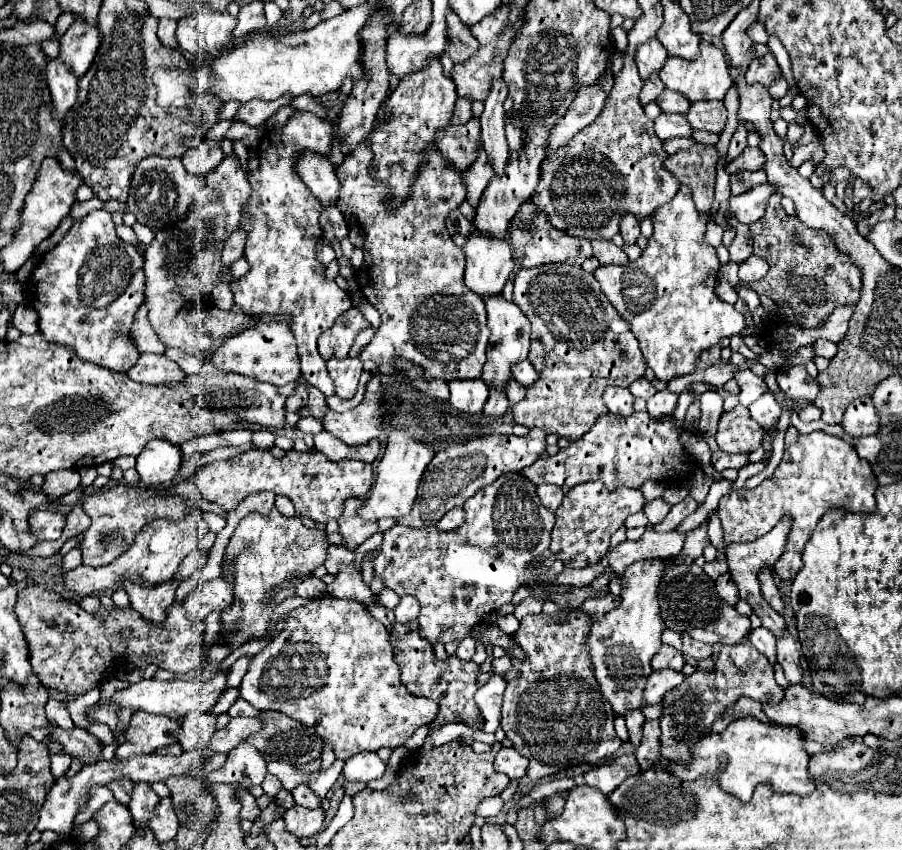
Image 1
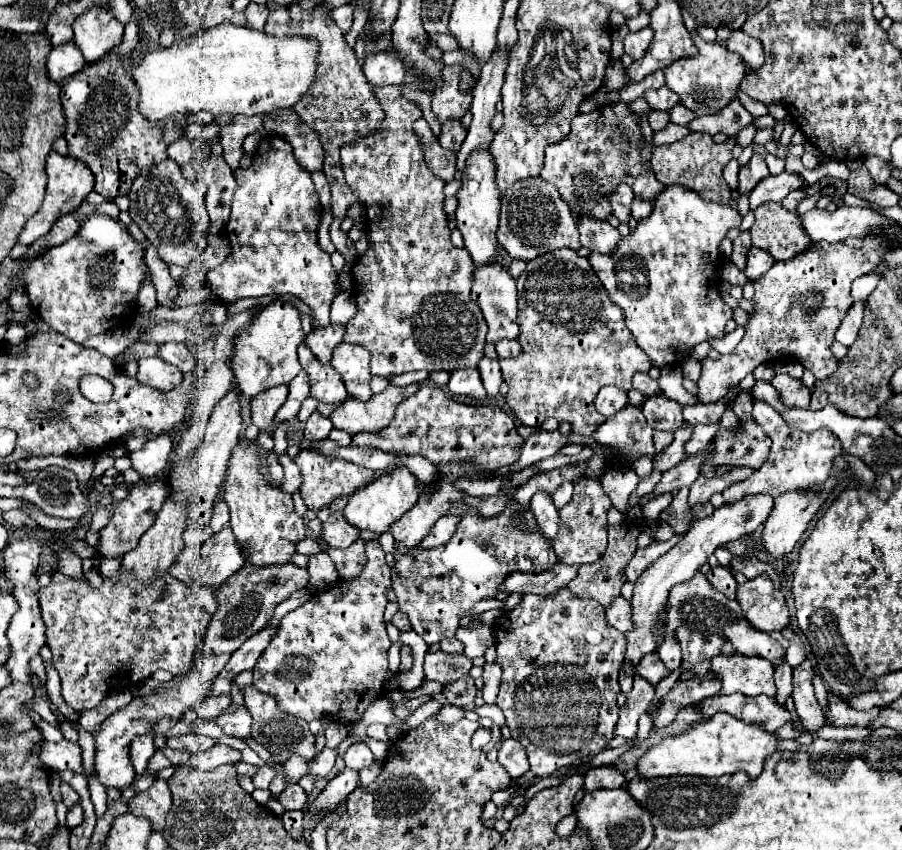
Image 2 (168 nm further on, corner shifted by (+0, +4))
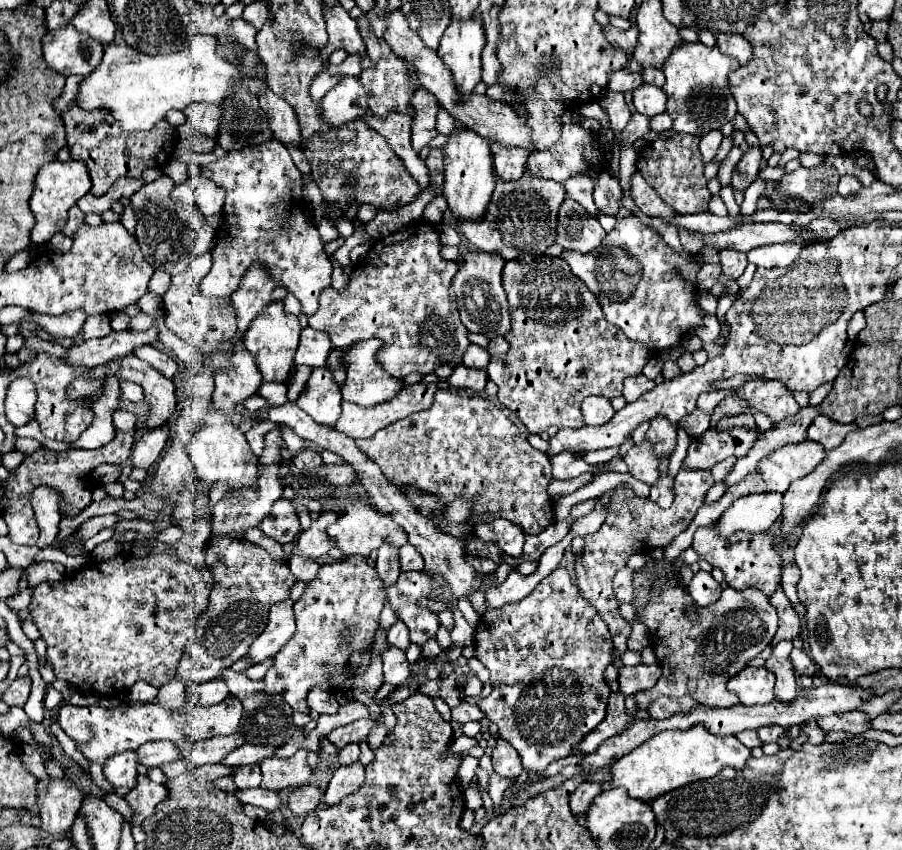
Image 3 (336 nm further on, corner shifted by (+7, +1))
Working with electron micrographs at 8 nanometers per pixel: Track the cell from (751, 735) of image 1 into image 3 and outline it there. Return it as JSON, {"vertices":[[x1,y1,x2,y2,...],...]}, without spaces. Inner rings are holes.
{"vertices":[[697,723,697,727,689,727,689,731,677,731,677,729,661,731,653,739,641,743,641,747,631,751,629,755,615,761,611,767,613,773,611,785,625,787,631,797,649,801,655,799,657,795,663,795,687,783,719,775,723,767,733,767,741,771,745,769,749,757,751,749,745,747,735,735,719,737,713,735,711,731,705,731,705,727]]}

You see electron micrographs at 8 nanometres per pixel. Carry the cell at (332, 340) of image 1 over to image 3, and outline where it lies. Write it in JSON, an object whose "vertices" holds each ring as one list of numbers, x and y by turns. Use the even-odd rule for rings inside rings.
{"vertices":[[311,327,301,331,301,343,297,347,295,365,309,365,309,367,323,367,331,353,333,345,329,335,323,331,315,331]]}

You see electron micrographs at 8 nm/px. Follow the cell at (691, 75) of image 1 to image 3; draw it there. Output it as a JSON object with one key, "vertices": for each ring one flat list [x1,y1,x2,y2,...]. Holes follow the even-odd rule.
{"vertices":[[683,43,677,47,663,65,667,93,667,113,673,117,673,129,677,133,699,133,705,135,711,129,721,129,725,121,737,115,735,99,729,93,729,73,737,71,737,59,723,55,717,47,703,43]]}

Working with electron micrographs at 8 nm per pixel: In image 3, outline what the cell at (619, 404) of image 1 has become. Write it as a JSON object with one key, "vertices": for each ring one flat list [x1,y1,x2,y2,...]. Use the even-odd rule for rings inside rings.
{"vertices":[[589,397,585,399,585,403,581,403,581,413,583,413,583,421,585,425,591,425,591,427,599,427,599,425,605,425,605,421,609,421,613,415,615,415,615,409,611,407,609,399,605,397]]}

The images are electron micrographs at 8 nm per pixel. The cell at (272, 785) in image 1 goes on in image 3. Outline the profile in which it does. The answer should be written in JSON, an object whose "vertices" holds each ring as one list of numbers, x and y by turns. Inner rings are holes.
{"vertices":[[259,765,239,767,237,773,233,775,233,779,235,779,235,785,237,785,239,789,259,787,259,783,261,783,261,769,259,769]]}

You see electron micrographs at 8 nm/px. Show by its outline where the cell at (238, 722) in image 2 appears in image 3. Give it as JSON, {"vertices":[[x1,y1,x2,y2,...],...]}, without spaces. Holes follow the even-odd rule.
{"vertices":[[229,695,225,701,213,707,199,707,187,703,183,711,169,711,157,701,153,703,123,703,113,709,103,709,99,705,63,705,59,711,58,723,76,741,77,749,85,759,105,765,105,761,121,751,137,749,143,743,167,739,173,743,185,743,185,733,189,741,201,741,203,737,231,735,239,731,239,721,243,715,241,703]]}

